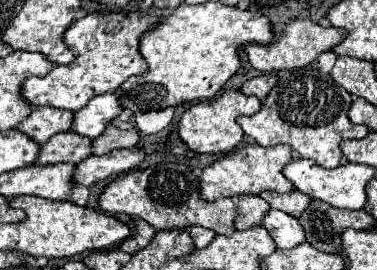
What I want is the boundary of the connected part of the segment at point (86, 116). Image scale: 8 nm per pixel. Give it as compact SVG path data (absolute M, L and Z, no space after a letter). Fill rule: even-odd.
M117 93L97 95L97 99L91 99L89 105L85 105L81 111L75 113L73 131L95 139L105 131L105 127L113 119L121 117L121 113L123 113L123 105Z

